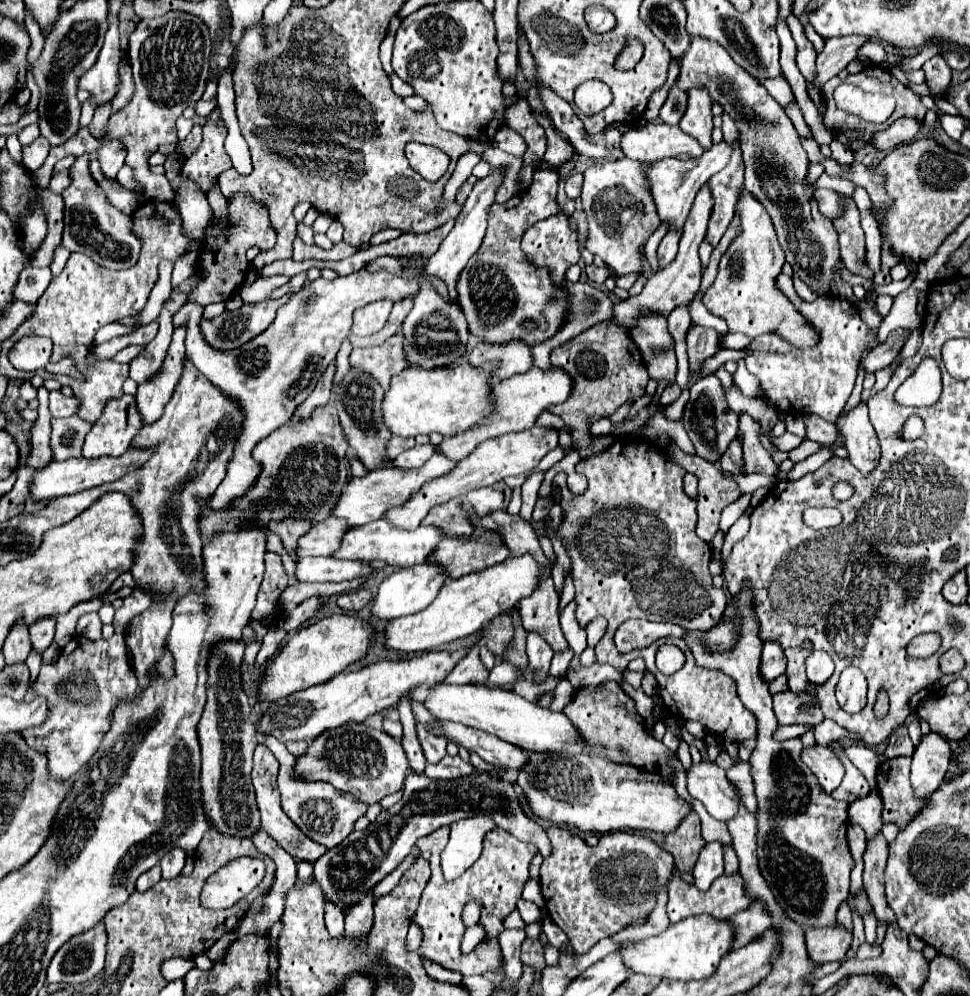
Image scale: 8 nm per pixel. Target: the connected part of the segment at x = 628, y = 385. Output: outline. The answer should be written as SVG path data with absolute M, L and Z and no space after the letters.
M604 322L588 328L576 340L568 340L560 348L554 348L550 354L552 366L564 366L574 378L574 390L568 400L556 408L548 408L552 414L558 414L568 426L574 442L574 448L581 459L607 449L613 442L611 437L594 437L590 434L590 426L594 420L612 416L622 404L632 404L644 396L649 374L644 368L644 360L640 356L638 346L632 342L626 328Z

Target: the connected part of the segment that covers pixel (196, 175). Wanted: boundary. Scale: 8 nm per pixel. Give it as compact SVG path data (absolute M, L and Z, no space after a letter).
M217 106L206 116L202 144L182 164L182 174L194 178L204 192L208 192L210 182L214 182L220 172L232 167L230 157L224 152L226 136L226 125Z

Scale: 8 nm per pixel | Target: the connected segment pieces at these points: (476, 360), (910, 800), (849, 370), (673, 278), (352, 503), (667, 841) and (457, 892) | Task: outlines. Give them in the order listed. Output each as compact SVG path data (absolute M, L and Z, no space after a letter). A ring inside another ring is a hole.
M510 340L504 344L486 344L478 342L468 354L472 364L484 364L488 360L500 360L500 368L494 372L496 378L504 380L514 374L524 374L534 366L532 346L522 340Z
M894 758L886 760L878 766L878 792L884 804L882 822L896 824L898 828L906 828L916 814L928 804L928 800L920 800L914 794L910 784L910 758Z
M780 274L776 278L776 288L794 304L794 308L814 326L814 330L818 332L818 344L808 346L808 348L796 348L790 342L786 342L778 332L768 332L762 334L758 338L754 338L752 346L746 348L746 368L748 372L752 372L758 380L760 380L760 396L764 398L764 402L768 406L774 406L778 412L794 412L794 414L815 414L828 422L835 423L836 416L840 414L840 408L844 408L848 396L852 394L854 388L854 380L856 380L858 372L858 364L860 364L860 356L862 356L862 348L864 346L876 346L876 334L872 334L868 330L868 326L858 314L858 308L848 304L846 300L840 298L816 298L814 302L804 302L800 300L800 296L796 296L794 286L792 286L792 278L786 274Z
M700 188L700 192L696 194L696 200L692 204L692 212L688 214L688 220L684 224L684 232L680 238L680 250L678 250L674 264L656 272L652 276L652 280L646 282L644 290L638 296L632 296L628 300L618 300L614 307L612 320L616 320L618 324L624 324L626 328L632 328L632 316L636 312L640 312L640 308L660 308L660 312L672 312L672 308L676 308L678 304L688 306L692 296L698 292L700 278L702 278L702 264L698 258L698 246L704 240L710 210L712 210L712 196L710 196L708 188Z
M436 452L422 468L414 468L414 470L382 468L382 470L368 472L362 478L352 478L348 482L348 488L344 490L344 494L340 496L340 500L338 500L336 508L334 508L334 516L346 518L348 526L362 526L362 524L374 522L374 520L382 518L390 508L406 504L410 500L410 496L416 494L424 484L452 472L456 466L458 466L456 460L450 460L446 454Z
M692 812L692 816L686 816L680 824L680 828L674 834L668 834L664 838L664 850L672 852L674 860L676 860L676 868L682 874L690 874L698 852L704 848L706 840L702 840L700 834L700 818L696 812Z
M446 826L434 830L432 834L428 834L426 838L420 838L416 842L416 846L420 850L432 852L432 858L430 858L432 878L428 880L428 886L420 898L420 906L414 916L414 922L418 926L422 926L422 932L424 932L424 940L422 940L422 946L418 952L420 952L420 956L434 960L448 970L460 972L462 976L494 972L502 964L500 962L502 952L500 952L500 944L498 944L498 936L504 932L502 922L516 908L516 902L520 900L520 894L522 894L522 884L528 880L528 864L538 850L532 844L516 840L512 834L508 834L502 828L494 828L494 830L486 832L486 836L484 836L484 850L482 850L478 862L472 868L468 868L458 880L446 882L442 876L442 866L440 866L440 852L444 850L446 842L448 842ZM470 900L482 902L478 926L482 926L486 930L486 936L472 952L464 954L460 948L462 936L466 932L466 924L462 920L462 910Z

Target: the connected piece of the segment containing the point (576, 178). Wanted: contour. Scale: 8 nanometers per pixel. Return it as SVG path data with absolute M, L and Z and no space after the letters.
M574 174L567 179L565 184L565 192L571 199L576 199L580 196L582 188L582 174Z

